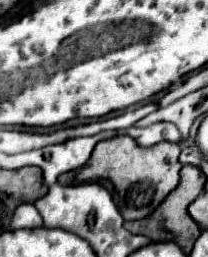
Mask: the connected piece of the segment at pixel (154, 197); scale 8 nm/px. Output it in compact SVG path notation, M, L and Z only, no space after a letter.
M114 136L110 140L102 140L100 144L96 144L90 160L82 168L62 174L58 182L64 186L66 184L82 184L82 182L100 182L114 194L116 206L118 206L120 214L124 216L124 220L140 220L140 218L150 216L158 208L158 204L168 196L168 192L172 188L176 188L178 172L182 168L178 156L180 156L180 146L172 144L172 142L162 142L162 144L156 144L150 148L142 148L130 136Z

